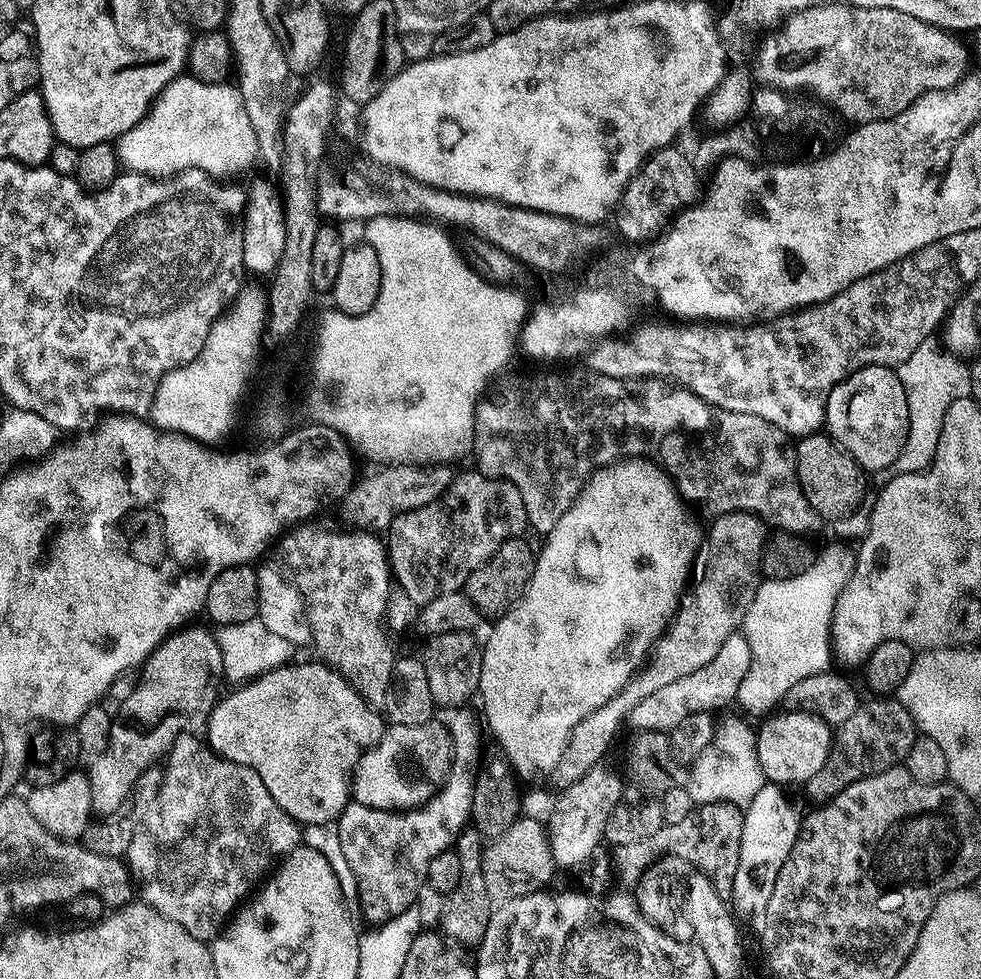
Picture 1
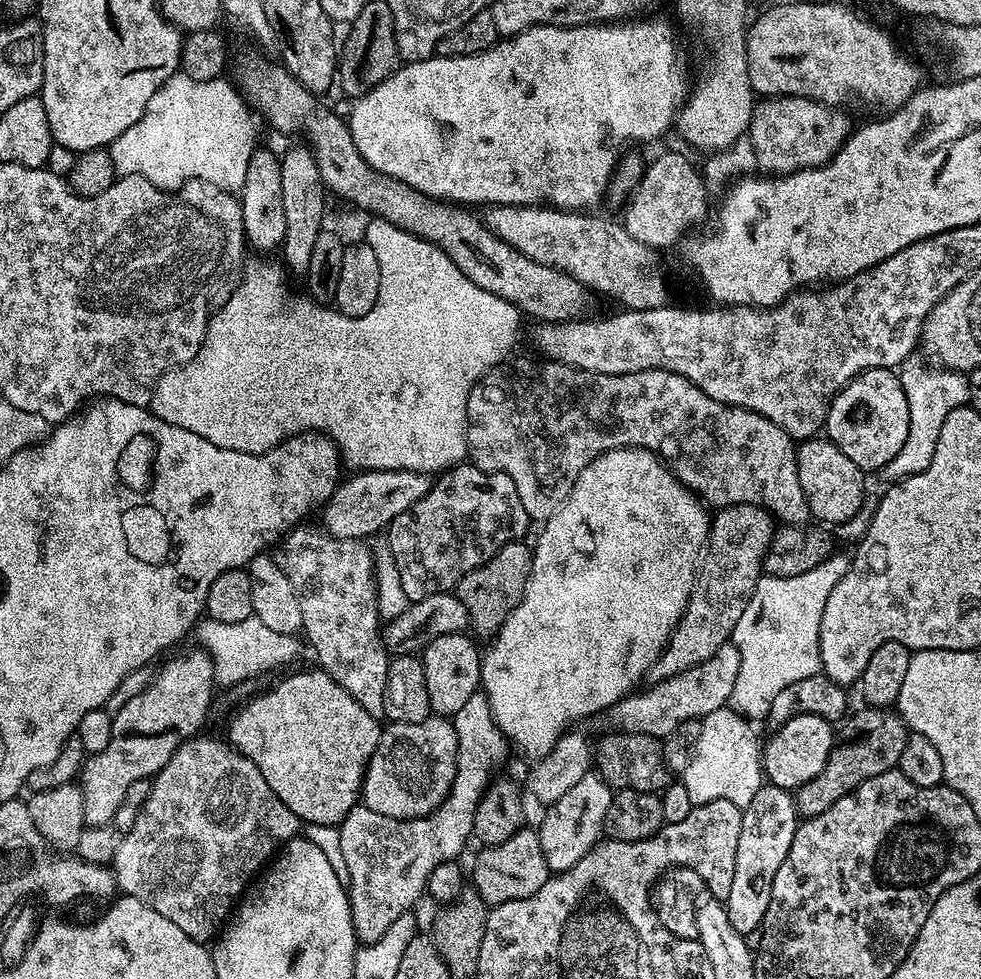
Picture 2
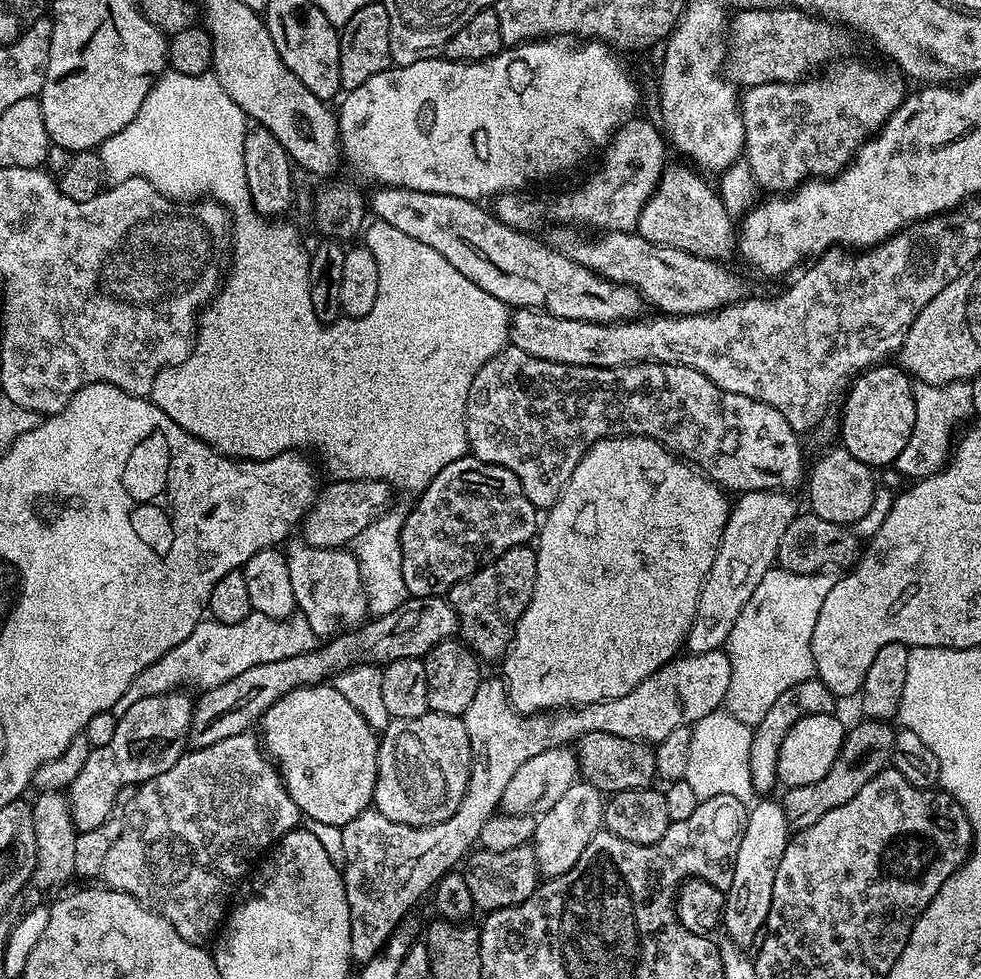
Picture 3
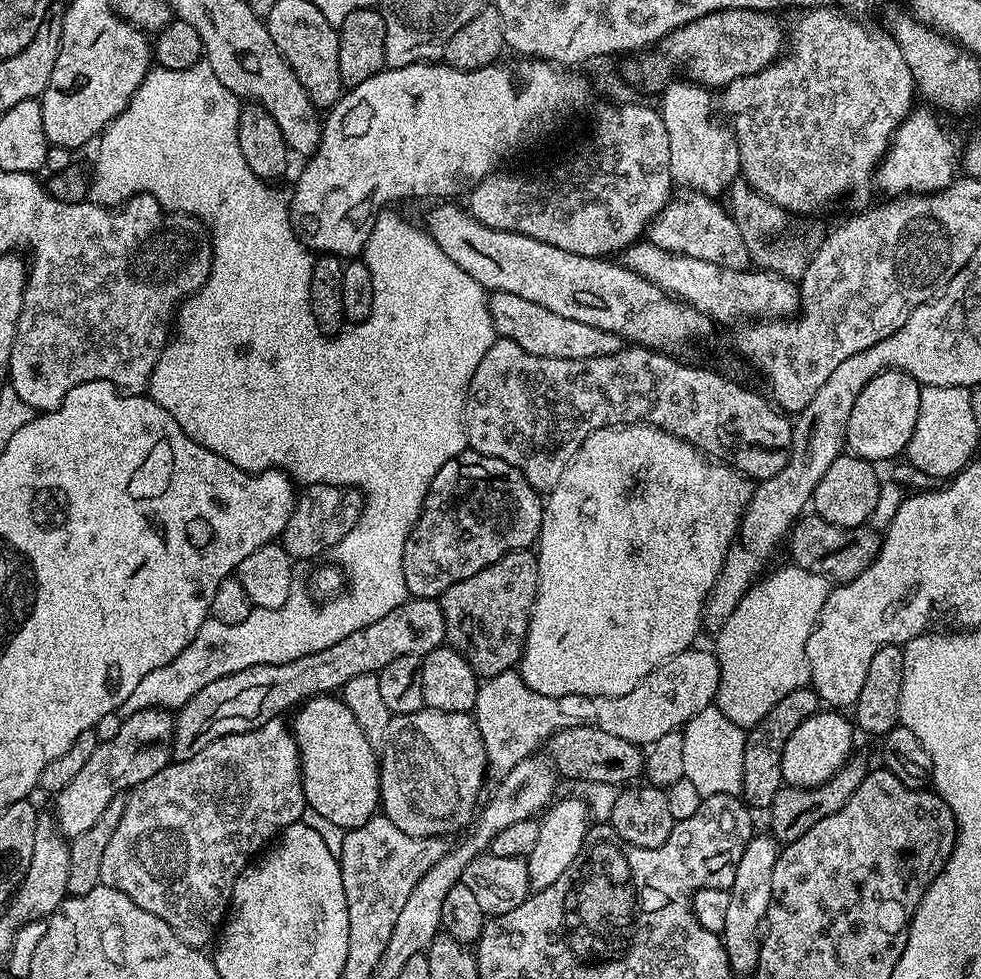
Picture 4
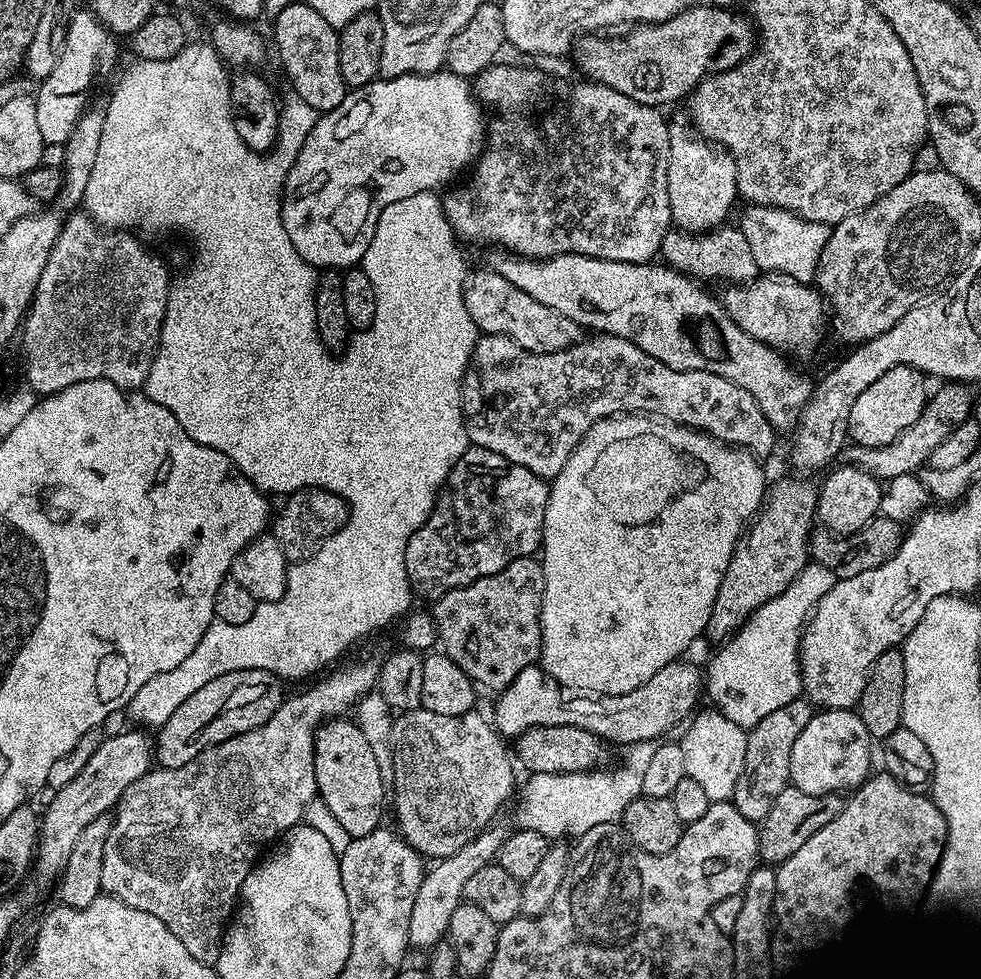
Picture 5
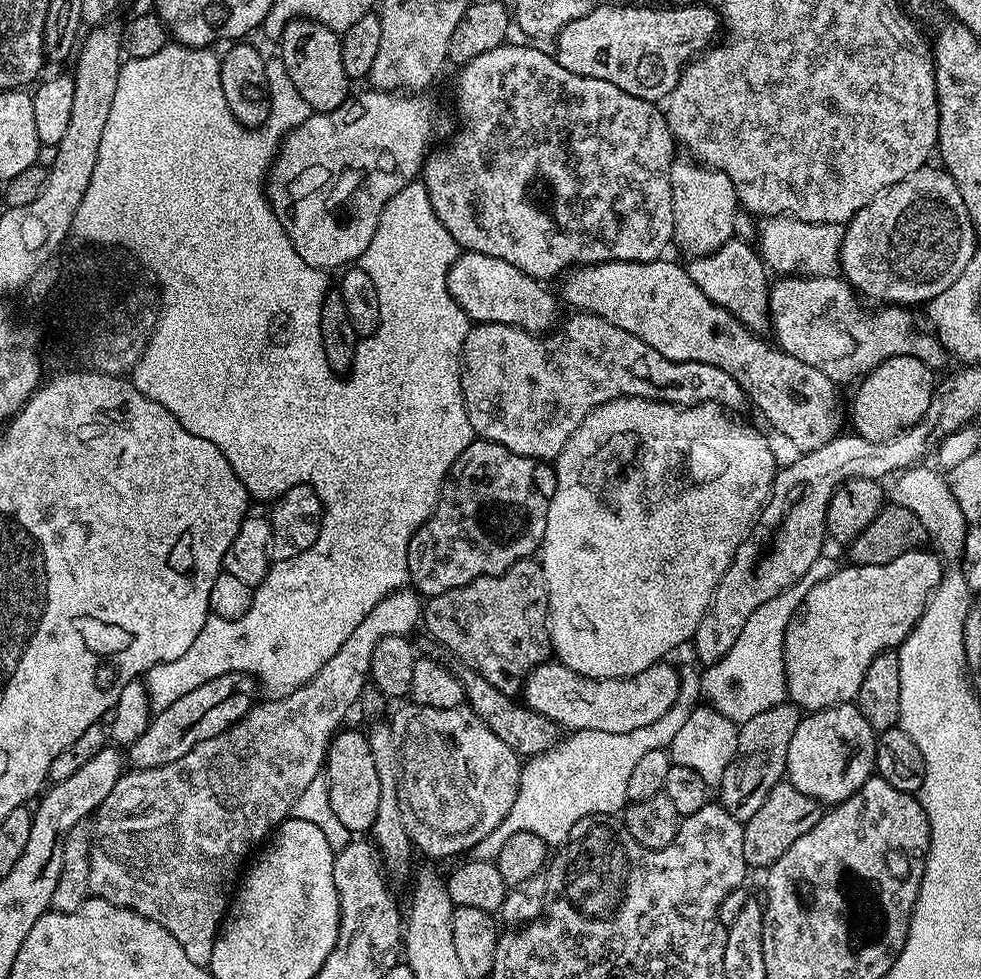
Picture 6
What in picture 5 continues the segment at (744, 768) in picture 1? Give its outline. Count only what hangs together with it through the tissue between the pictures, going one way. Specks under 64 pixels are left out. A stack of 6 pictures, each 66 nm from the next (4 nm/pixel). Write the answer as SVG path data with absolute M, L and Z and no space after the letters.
M715 710L707 711L697 711L687 721L689 724L688 729L684 732L684 737L679 737L684 775L694 778L694 782L702 785L702 790L706 790L706 798L710 802L731 801L734 782L738 780L738 774L742 772L742 762L746 758L748 734L745 728L730 722L730 718L726 718L726 714Z

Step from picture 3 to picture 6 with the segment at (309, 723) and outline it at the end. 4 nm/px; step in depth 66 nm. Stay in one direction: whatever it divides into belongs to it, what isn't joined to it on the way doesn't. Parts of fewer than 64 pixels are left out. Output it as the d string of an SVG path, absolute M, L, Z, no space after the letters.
M337 731L332 737L322 772L328 781L330 806L338 822L342 822L350 834L364 834L371 829L374 818L378 818L378 770L374 770L374 754L367 735L363 731L344 731Z

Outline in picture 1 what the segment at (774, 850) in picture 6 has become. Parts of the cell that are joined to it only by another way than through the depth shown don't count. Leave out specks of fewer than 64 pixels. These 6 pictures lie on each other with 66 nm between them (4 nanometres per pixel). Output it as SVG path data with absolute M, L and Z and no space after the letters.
M895 698L889 700L868 700L865 699L858 710L854 710L854 714L850 714L850 718L846 718L846 722L842 722L834 732L832 737L832 745L826 754L826 762L822 762L822 770L818 770L818 774L814 774L814 778L810 778L806 785L806 791L812 802L827 802L834 799L838 794L842 794L842 790L846 790L846 786L850 786L854 782L858 782L864 776L873 776L874 774L882 774L886 770L903 765L905 758L910 754L910 746L914 746L918 735L916 720L912 717L912 712L906 710L906 706L902 706L902 702Z

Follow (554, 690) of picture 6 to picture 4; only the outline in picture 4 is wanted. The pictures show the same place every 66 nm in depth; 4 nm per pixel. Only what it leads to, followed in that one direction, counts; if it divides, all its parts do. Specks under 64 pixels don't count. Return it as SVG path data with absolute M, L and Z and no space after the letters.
M693 646L687 652L678 654L662 666L658 666L644 679L630 694L621 696L547 696L538 694L526 686L526 682L520 677L519 671L503 672L497 676L487 677L480 684L476 695L474 719L480 736L484 740L484 749L488 754L490 768L497 777L510 774L518 762L529 759L533 754L545 747L549 736L559 732L562 728L574 726L594 726L598 730L606 730L606 734L618 734L618 738L626 738L626 742L634 742L641 746L650 746L662 734L683 729L694 714L713 707L718 682L720 681L720 667L716 661L715 651L703 652L700 646Z

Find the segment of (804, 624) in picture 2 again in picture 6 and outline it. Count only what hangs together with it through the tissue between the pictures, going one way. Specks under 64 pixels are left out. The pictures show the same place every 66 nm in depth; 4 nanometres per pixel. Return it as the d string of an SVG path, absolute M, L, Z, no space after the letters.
M800 581L782 590L782 594L770 598L770 602L762 602L762 606L758 606L758 610L746 618L742 634L734 638L734 646L726 650L721 660L703 669L703 699L738 726L754 718L754 714L770 710L770 706L785 703L788 687L784 669L784 635L793 614L800 609L796 603L796 588L800 588Z

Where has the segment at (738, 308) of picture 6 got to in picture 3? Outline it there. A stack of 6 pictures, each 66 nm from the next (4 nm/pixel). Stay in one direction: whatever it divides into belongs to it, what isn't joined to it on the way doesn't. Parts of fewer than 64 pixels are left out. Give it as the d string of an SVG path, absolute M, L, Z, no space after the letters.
M669 163L665 167L654 194L646 206L642 206L635 231L646 238L646 242L674 246L695 256L704 256L707 260L727 261L727 256L738 248L738 228L734 217L720 200L719 191L713 185L711 188L695 167L679 163Z

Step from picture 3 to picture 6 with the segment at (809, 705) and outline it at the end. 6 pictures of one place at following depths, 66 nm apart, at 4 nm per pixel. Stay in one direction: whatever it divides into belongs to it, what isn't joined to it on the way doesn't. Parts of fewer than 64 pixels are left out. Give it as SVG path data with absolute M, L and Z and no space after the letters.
M785 702L770 706L770 710L762 710L762 714L754 714L754 718L739 725L736 753L718 785L718 803L726 810L726 814L741 822L754 818L758 806L766 802L766 794L770 794L770 790L774 790L774 786L785 779L790 738L794 738L794 730L801 718L801 709L791 702Z

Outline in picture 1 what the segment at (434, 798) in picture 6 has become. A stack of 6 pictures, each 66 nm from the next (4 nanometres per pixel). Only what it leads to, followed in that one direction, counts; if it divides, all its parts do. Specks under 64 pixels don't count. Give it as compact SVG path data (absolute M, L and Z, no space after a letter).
M433 722L422 726L398 726L392 724L385 727L382 738L372 748L368 748L360 756L352 770L350 796L353 801L371 808L389 810L407 810L423 806L431 796L440 789L440 785L448 777L452 765L452 743L443 723Z

